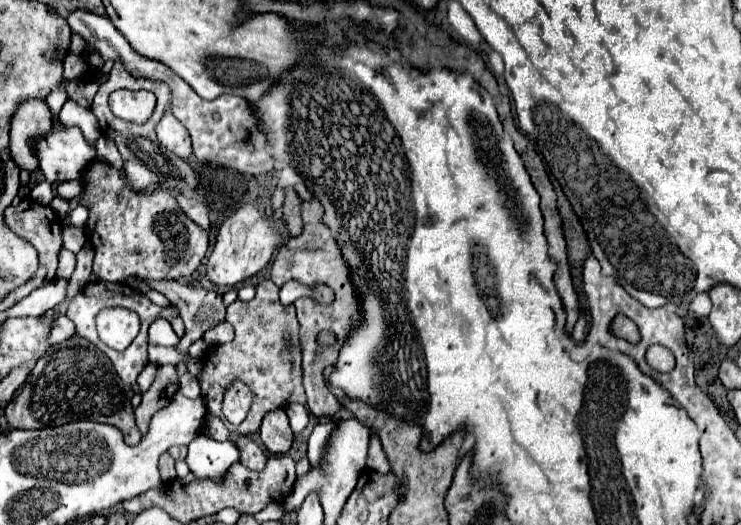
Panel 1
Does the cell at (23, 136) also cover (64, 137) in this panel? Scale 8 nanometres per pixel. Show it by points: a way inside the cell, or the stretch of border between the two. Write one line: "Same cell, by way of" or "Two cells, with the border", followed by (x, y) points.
Two cells, with the border (38, 169), (38, 160), (37, 157), (34, 155), (35, 138), (44, 136), (53, 127)

